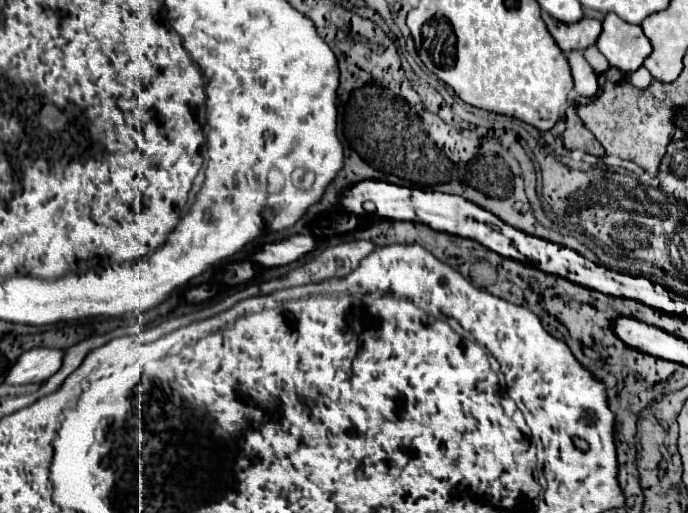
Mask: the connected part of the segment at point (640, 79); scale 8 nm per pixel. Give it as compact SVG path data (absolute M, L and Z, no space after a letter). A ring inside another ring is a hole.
M642 66L640 69L638 69L638 71L635 71L629 75L628 81L635 87L644 89L650 85L650 81L652 81L652 75L650 75L649 71Z

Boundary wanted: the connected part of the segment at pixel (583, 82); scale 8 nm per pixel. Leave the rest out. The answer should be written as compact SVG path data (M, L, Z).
M580 51L568 53L568 63L574 77L574 91L584 97L592 97L598 91L598 75L588 65L588 61L582 57Z

